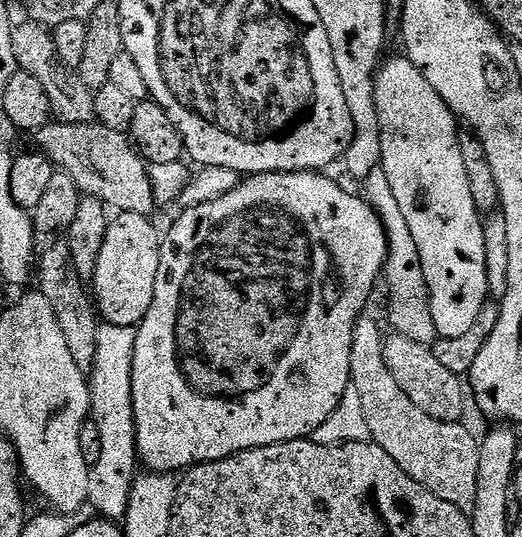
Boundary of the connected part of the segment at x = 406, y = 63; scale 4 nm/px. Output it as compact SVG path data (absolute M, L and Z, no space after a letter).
M406 57L392 59L383 64L376 72L376 108L382 133L381 164L386 171L390 187L410 225L415 244L418 245L429 287L430 309L437 336L442 339L462 337L466 329L474 325L478 313L482 313L484 304L489 302L487 281L487 247L485 220L480 208L474 205L474 196L470 193L470 177L466 173L466 164L462 161L460 141L461 132L456 132L457 116L438 97L438 93L426 81L426 77Z

